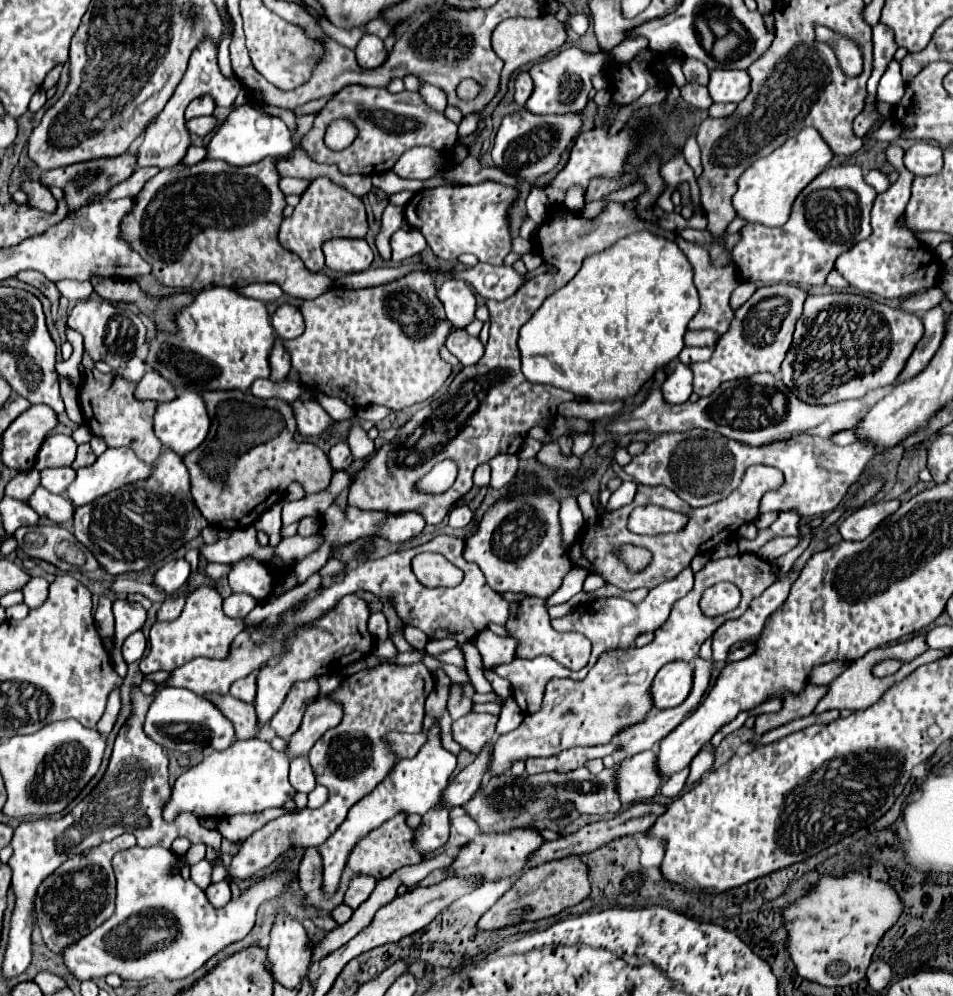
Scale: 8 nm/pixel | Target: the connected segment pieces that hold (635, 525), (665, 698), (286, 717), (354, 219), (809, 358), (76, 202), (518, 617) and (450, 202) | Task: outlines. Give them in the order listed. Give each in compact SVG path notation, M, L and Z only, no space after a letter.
M652 504L634 508L628 518L628 530L634 534L646 534L646 536L678 532L686 524L688 524L686 514L672 514L672 510L664 510Z
M668 662L656 674L652 684L652 698L656 708L670 708L682 704L692 690L694 668L688 662Z
M310 678L308 682L296 682L292 686L292 690L288 692L282 708L278 710L278 714L274 714L274 718L270 720L270 726L272 730L288 740L298 728L300 728L300 722L302 722L302 714L306 710L306 706L316 698L318 694L318 680L316 678Z
M316 178L308 190L302 194L300 204L294 208L294 214L290 218L284 218L280 228L280 244L292 252L296 252L308 270L320 272L320 260L322 256L322 244L336 236L346 238L364 238L368 232L364 202L344 190L342 186L336 186L330 178Z
M860 294L808 296L788 352L792 360L782 364L792 370L784 376L784 384L808 404L864 398L870 390L896 382L922 336L922 320L912 312L890 308Z
M126 152L116 158L96 158L96 160L48 170L40 176L40 182L44 186L58 186L60 190L64 190L64 198L68 202L68 214L72 214L76 210L80 210L80 206L90 204L90 200L94 200L96 196L106 196L112 186L128 180L134 174L134 168L136 168L136 154Z
M528 596L524 600L514 600L510 602L510 610L512 614L508 616L508 622L504 624L504 628L508 630L510 638L518 640L518 648L516 648L516 658L534 658L540 654L548 654L552 656L556 662L564 664L570 670L582 670L588 664L590 658L590 642L576 632L556 632L550 626L550 616L548 616L548 608L546 608L546 600L540 600L536 596Z
M484 180L472 186L438 186L414 194L404 208L404 216L410 226L424 234L428 246L438 258L454 260L460 254L470 252L480 262L502 266L504 258L512 252L508 210L514 206L516 198L516 188L494 180Z

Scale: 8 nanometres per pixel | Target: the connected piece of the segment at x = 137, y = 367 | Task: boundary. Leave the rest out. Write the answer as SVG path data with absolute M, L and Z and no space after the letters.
M132 358L128 362L128 366L124 366L124 368L118 370L118 376L122 376L124 380L136 384L144 376L144 362L140 358Z

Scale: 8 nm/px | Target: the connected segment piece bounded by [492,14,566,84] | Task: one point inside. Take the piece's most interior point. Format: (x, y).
(519, 41)

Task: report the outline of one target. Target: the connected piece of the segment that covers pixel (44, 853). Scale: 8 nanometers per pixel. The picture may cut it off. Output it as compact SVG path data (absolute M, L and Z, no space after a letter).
M134 690L132 700L134 700L134 714L118 732L108 770L100 780L100 784L92 790L92 794L86 796L70 814L66 814L60 820L26 820L14 830L14 838L10 842L14 854L8 864L14 870L12 888L16 892L16 908L12 914L10 942L4 958L4 974L8 978L22 974L32 958L32 926L28 924L28 918L34 906L36 888L48 874L52 874L52 870L56 870L70 856L90 850L100 842L108 842L124 832L132 832L138 838L138 846L144 848L148 846L170 848L170 844L178 836L188 838L192 844L204 842L215 851L220 848L222 834L218 830L210 832L202 828L198 824L198 818L192 813L182 812L174 822L164 822L162 818L164 802L168 802L172 794L168 784L168 756L166 750L156 742L152 742L142 730L144 716L152 702L152 696Z

